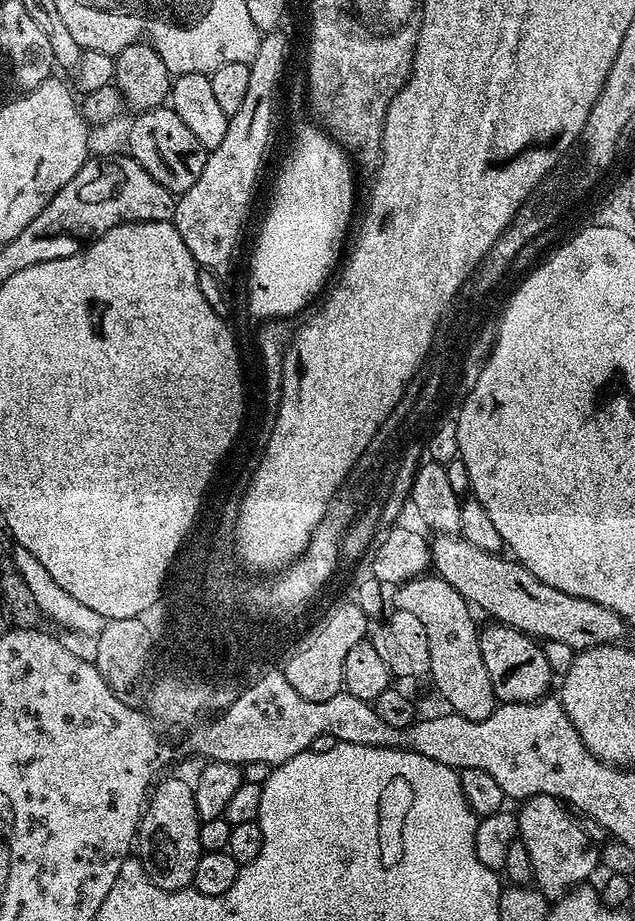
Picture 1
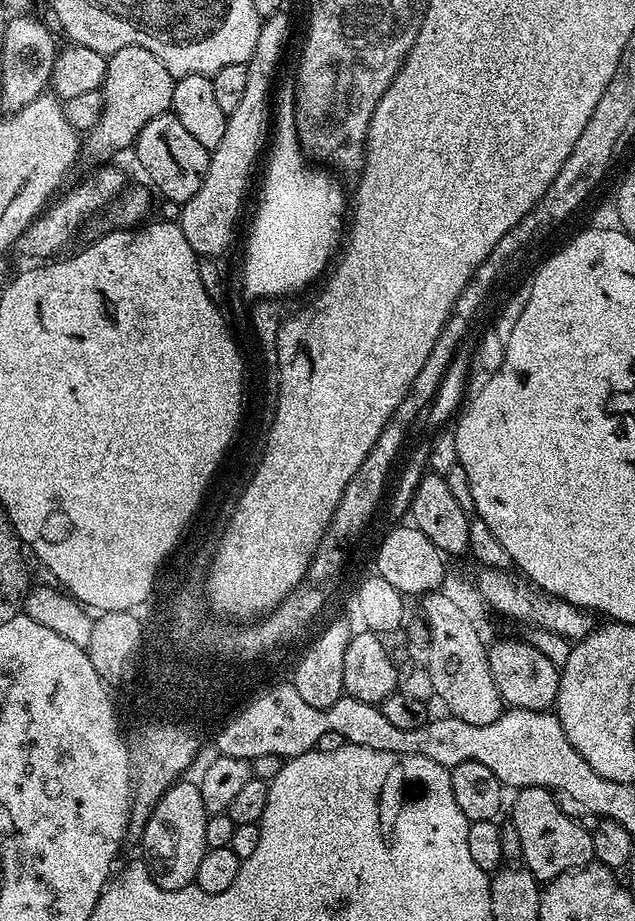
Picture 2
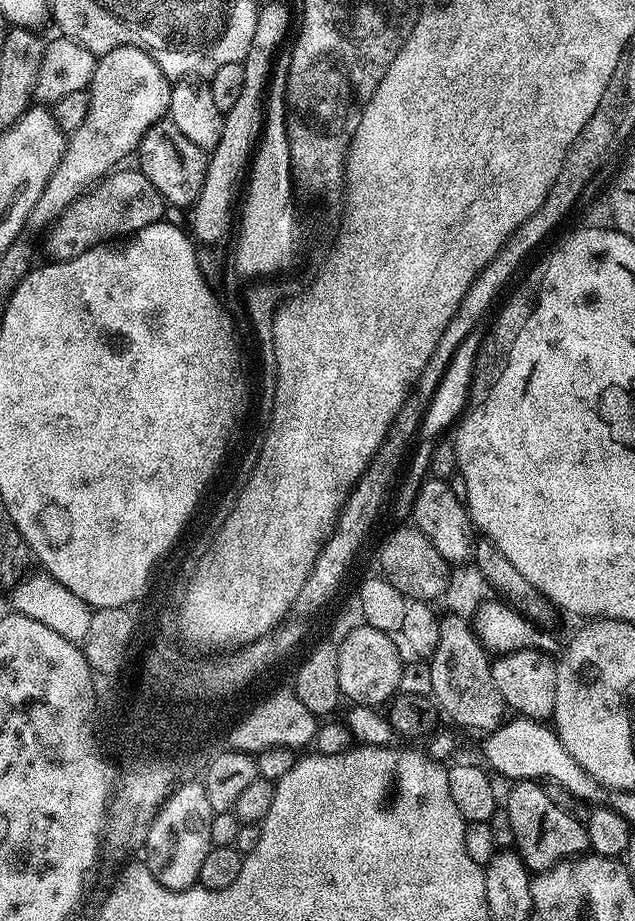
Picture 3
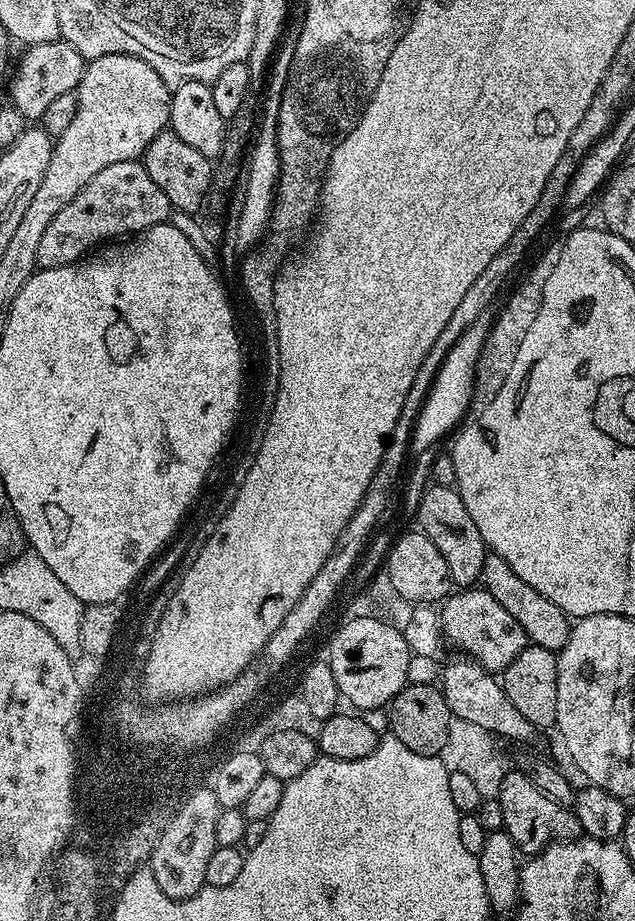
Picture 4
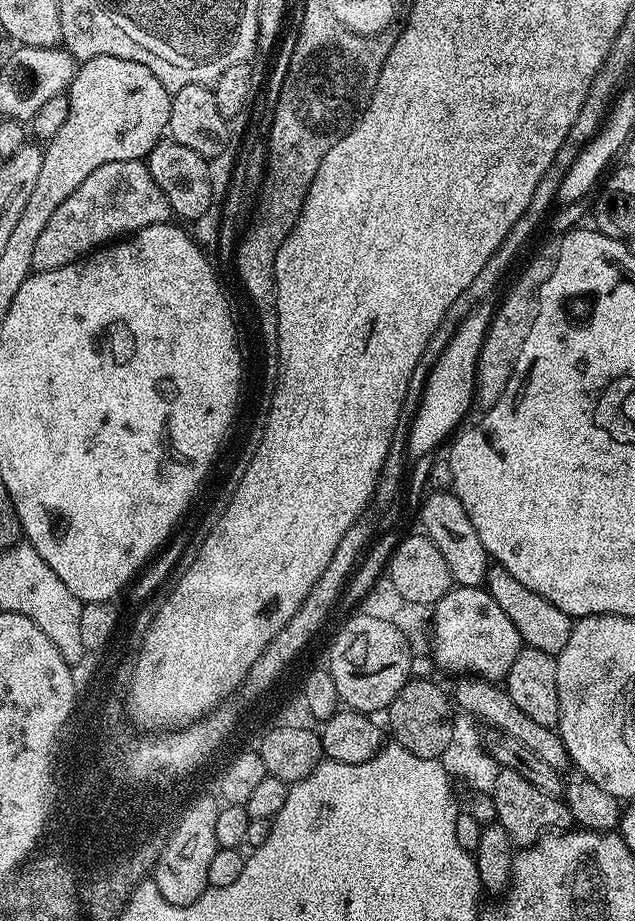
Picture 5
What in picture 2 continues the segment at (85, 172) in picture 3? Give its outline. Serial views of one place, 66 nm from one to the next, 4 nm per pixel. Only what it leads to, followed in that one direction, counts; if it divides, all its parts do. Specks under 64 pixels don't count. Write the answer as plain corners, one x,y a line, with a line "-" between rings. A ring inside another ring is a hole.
135,44
111,53
107,57
105,78
102,85
104,98
102,114
90,131
93,150
96,152
120,152
123,148
131,149
136,143
136,136
142,130
142,126
146,126
146,122
150,122
150,118
171,109
175,85
174,77
168,73
166,66
162,66
162,62
158,62
158,58
154,58
154,54
150,54
150,50

